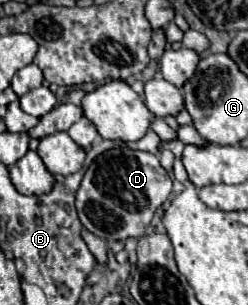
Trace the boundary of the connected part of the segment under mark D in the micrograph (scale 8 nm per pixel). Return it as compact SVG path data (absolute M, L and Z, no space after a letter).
M115 147L99 155L83 175L77 191L77 213L85 229L105 241L125 241L127 237L143 237L157 207L171 193L169 173L159 165L157 155Z

